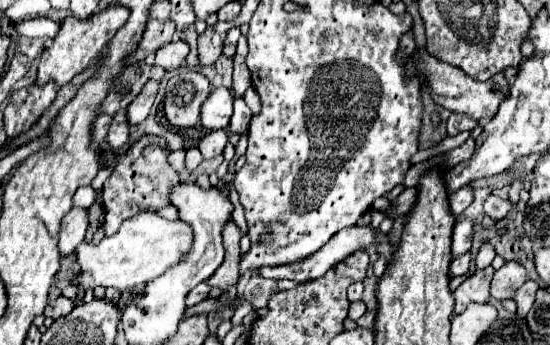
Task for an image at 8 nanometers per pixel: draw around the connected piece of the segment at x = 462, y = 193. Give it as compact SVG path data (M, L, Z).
M462 186L460 190L452 192L452 194L450 194L450 208L452 208L452 214L460 216L460 214L472 204L472 200L474 200L474 192L472 192L470 186Z

